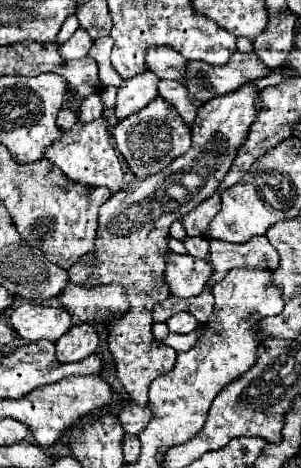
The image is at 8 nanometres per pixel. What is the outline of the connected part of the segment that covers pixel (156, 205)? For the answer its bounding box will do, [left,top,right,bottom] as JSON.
[67,81,261,435]

